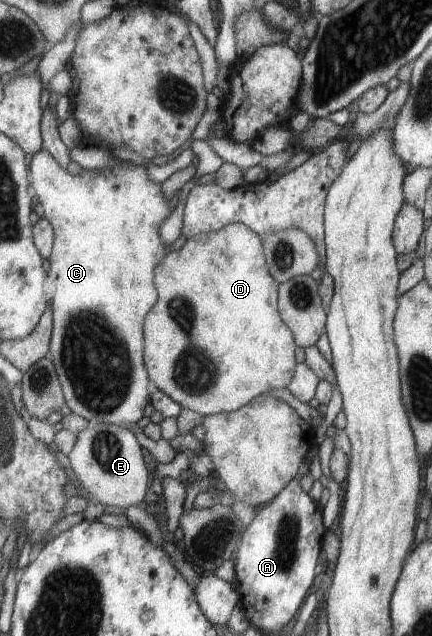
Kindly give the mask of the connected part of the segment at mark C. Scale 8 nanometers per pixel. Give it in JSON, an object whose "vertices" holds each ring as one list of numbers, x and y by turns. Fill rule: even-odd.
{"vertices":[[39,150,28,159,30,185,32,195,39,197,39,203,43,205,45,218,53,226,54,244,51,255,47,258,51,264,49,267,49,277,55,283,55,295,53,295,52,309,52,334,50,337,50,351,59,381,62,385,65,401,71,411,83,419,91,421,97,419,106,424,125,425,137,430,137,422,145,415,145,406,149,403,152,392,152,384,148,378,148,371,143,359,143,321,145,321,149,310,157,303,158,291,154,284,154,269,161,263,167,255,167,249,160,238,160,225,171,215,169,202,171,199,165,195,161,184,152,182,148,176,147,167,136,166,129,161,115,159,115,163,105,169,90,170,82,168,81,174,73,175,67,168,61,167,57,160,47,151]]}

